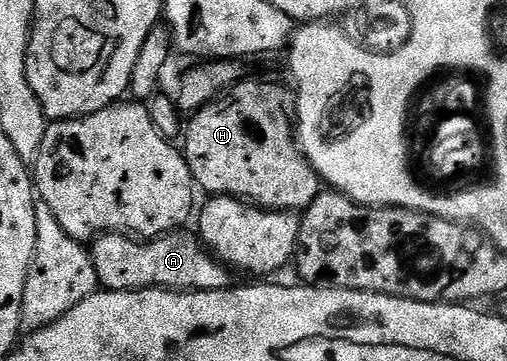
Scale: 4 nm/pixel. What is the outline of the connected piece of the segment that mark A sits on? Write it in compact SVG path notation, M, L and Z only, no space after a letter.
M176 230L148 240L121 232L108 232L95 237L89 251L100 285L113 292L136 292L142 288L212 292L232 287L236 283L236 273L212 255L194 231L187 231Z

